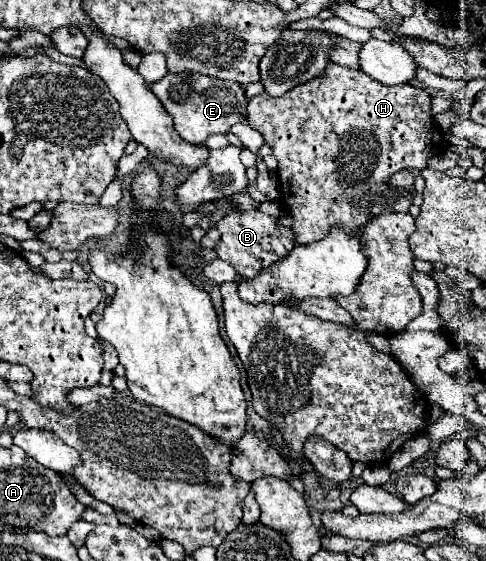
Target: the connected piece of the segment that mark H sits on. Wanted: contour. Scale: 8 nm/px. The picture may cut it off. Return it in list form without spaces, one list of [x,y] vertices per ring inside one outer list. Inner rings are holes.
[[[334,62],[328,64],[324,76],[298,84],[284,96],[274,98],[260,92],[250,98],[248,122],[264,136],[264,142],[274,150],[278,160],[282,206],[294,216],[292,228],[296,232],[296,244],[322,240],[334,224],[346,230],[362,228],[370,220],[366,212],[368,202],[364,200],[368,190],[374,194],[388,194],[386,180],[392,174],[404,168],[424,170],[428,160],[444,144],[444,134],[432,118],[432,98],[424,88],[412,84],[380,84],[364,70],[342,68]]]

